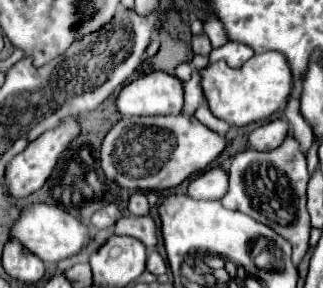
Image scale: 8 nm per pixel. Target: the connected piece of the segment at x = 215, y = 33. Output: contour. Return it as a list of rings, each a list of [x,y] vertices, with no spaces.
[[[214,19],[204,25],[204,31],[208,33],[212,47],[220,47],[222,43],[228,41],[228,39],[226,39],[226,33],[224,33],[224,29],[222,29],[222,25],[220,25],[218,21],[214,21]]]

